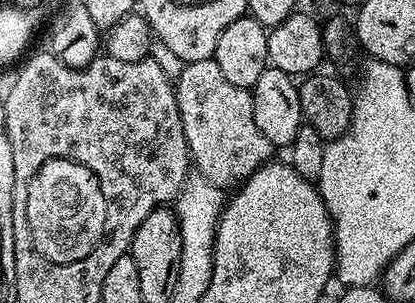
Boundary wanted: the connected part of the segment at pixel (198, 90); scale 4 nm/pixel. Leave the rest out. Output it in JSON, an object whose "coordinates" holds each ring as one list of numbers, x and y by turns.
{"coordinates":[[213,59,185,62,173,87,184,139,197,176,226,191,247,181,261,165,271,160,271,143,264,139,260,127,256,127,256,115,252,115,253,92,224,79]]}

